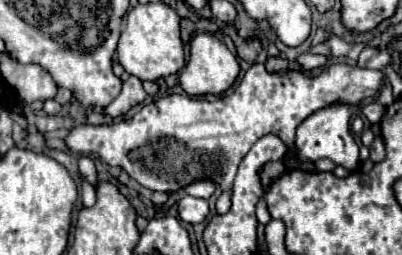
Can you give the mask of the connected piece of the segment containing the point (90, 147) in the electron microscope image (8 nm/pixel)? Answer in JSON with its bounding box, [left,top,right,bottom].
[64,63,386,213]

